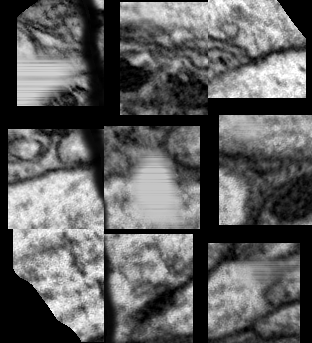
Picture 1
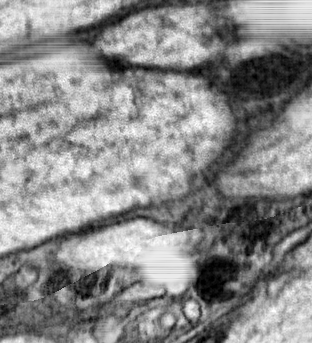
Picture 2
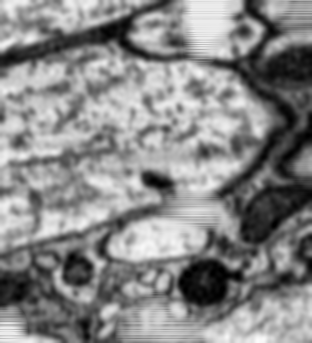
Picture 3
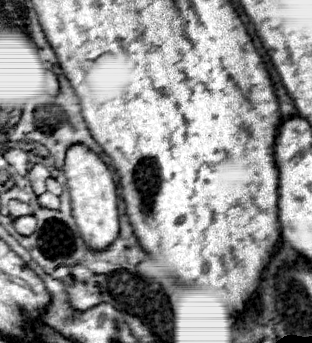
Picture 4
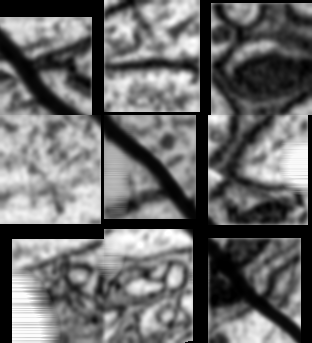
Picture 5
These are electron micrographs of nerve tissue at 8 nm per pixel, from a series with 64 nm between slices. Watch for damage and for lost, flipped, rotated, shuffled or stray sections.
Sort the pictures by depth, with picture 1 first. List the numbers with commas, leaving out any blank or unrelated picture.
1, 2, 5, 3, 4

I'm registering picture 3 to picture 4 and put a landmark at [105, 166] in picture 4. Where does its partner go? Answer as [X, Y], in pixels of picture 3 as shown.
[140, 220]

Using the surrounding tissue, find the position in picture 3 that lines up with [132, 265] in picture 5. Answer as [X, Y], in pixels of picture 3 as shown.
[121, 272]

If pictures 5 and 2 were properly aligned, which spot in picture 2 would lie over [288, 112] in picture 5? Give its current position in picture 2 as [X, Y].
[298, 108]

